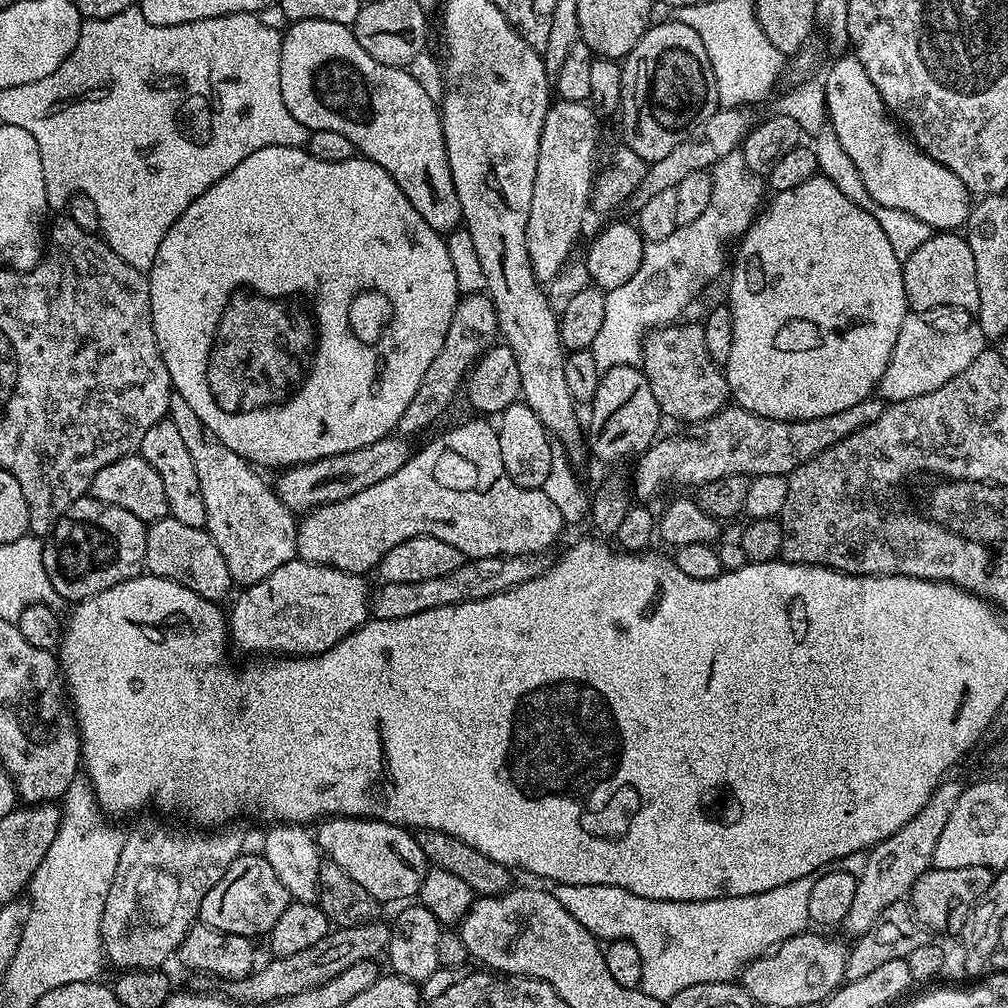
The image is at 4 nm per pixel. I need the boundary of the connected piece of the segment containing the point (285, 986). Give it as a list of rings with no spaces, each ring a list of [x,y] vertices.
[[[356,922],[353,923],[351,926],[344,926],[348,928],[340,928],[337,930],[329,931],[329,934],[326,938],[322,938],[322,942],[317,942],[314,946],[310,946],[310,950],[302,950],[299,952],[299,954],[290,954],[289,956],[282,956],[279,958],[272,958],[272,961],[269,962],[268,965],[265,966],[265,968],[257,967],[255,971],[253,971],[251,974],[244,977],[243,980],[233,980],[231,983],[227,985],[226,992],[231,999],[239,1002],[241,1005],[244,1004],[260,1004],[260,1006],[267,1006],[270,1002],[274,1002],[275,1000],[284,1000],[287,998],[287,996],[293,996],[294,994],[298,994],[299,992],[306,991],[307,988],[317,988],[320,984],[325,984],[326,982],[330,982],[330,978],[334,978],[338,974],[342,974],[342,970],[346,970],[350,966],[354,966],[354,962],[362,962],[363,960],[370,960],[376,957],[379,957],[380,955],[391,945],[392,942],[392,934],[393,929],[391,927],[388,928],[386,925],[384,925],[384,922]]]

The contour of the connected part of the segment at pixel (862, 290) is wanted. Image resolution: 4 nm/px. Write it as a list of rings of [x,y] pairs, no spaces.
[[[817,174],[811,176],[806,182],[802,182],[802,186],[794,186],[785,192],[775,193],[767,201],[763,211],[752,221],[748,231],[743,233],[739,244],[736,265],[732,268],[732,285],[729,286],[728,297],[726,297],[726,303],[734,314],[734,350],[730,350],[730,358],[726,365],[731,399],[739,407],[764,416],[766,419],[786,421],[826,418],[830,414],[850,410],[850,406],[858,406],[858,402],[869,399],[877,391],[890,354],[898,342],[902,322],[910,312],[908,299],[904,293],[902,262],[894,254],[894,246],[890,246],[890,238],[882,234],[882,226],[878,226],[872,213],[862,205],[854,203],[827,176]]]

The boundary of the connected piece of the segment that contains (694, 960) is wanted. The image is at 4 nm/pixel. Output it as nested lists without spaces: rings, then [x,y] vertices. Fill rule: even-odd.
[[[812,876],[762,894],[728,896],[725,900],[651,900],[618,886],[556,884],[554,895],[568,913],[601,942],[629,940],[642,954],[640,988],[667,1001],[686,986],[732,980],[754,960],[768,955],[791,936],[810,928]]]

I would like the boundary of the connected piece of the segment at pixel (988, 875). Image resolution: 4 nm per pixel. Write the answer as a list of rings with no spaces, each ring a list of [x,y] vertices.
[[[966,866],[962,870],[929,868],[918,878],[910,893],[910,907],[925,929],[936,934],[960,934],[973,908],[984,899],[984,893],[992,884],[993,869],[982,866]]]

